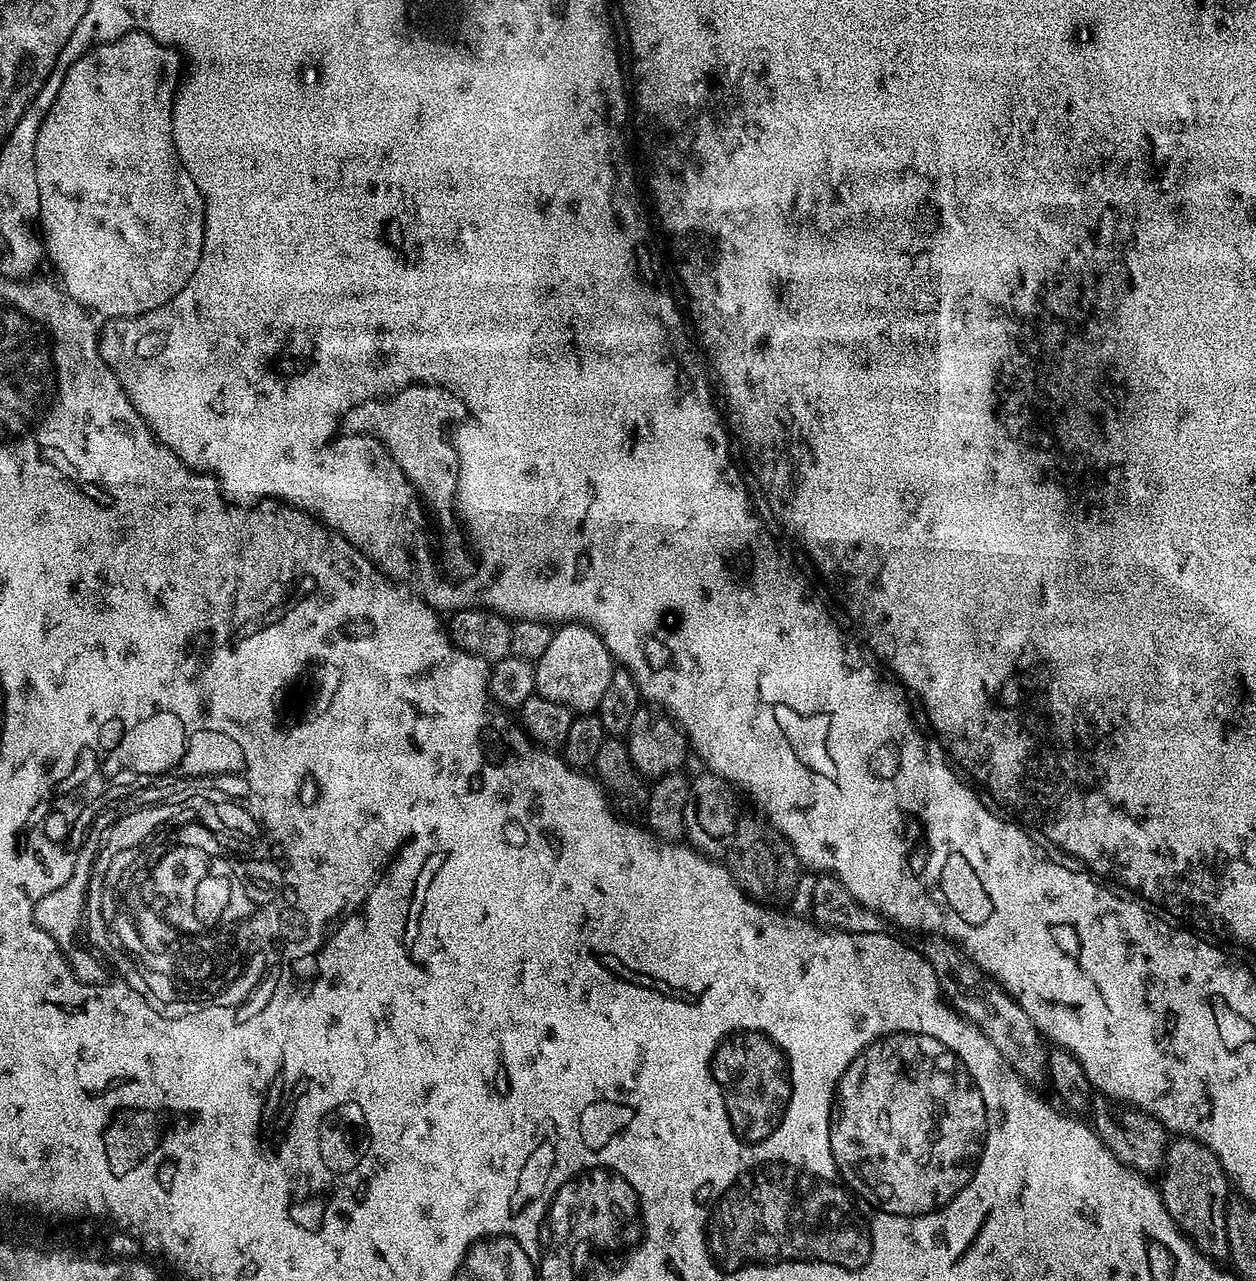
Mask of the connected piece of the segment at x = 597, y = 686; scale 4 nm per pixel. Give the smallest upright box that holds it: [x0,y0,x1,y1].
[534,624,614,714]

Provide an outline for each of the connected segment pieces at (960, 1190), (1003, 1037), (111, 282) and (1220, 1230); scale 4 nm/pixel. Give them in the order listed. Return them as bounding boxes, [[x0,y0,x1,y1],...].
[[824,1028,1004,1220],[923,938,1050,1086],[36,32,204,306],[1158,1138,1234,1262]]

